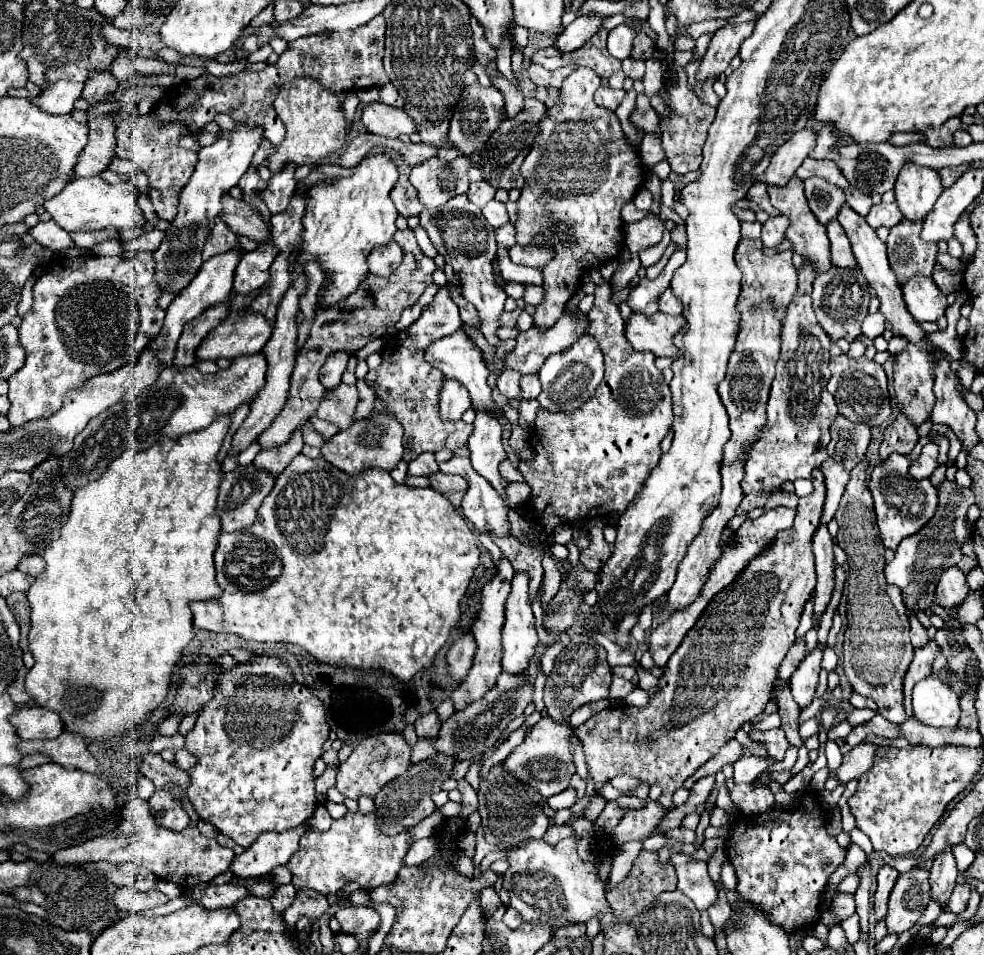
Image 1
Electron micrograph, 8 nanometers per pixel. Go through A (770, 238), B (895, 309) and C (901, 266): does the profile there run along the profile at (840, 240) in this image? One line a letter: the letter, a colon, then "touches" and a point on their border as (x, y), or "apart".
A: apart
B: touches (849, 241)
C: apart

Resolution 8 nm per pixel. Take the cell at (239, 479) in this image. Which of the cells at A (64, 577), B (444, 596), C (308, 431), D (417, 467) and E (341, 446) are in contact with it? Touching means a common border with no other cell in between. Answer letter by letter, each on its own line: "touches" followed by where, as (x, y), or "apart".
A: touches (215, 504)
B: touches (256, 513)
C: apart
D: apart
E: apart

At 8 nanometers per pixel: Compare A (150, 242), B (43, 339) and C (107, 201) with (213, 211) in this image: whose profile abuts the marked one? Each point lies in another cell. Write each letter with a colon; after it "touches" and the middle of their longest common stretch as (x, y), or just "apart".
A: touches (160, 242)
B: touches (153, 274)
C: apart

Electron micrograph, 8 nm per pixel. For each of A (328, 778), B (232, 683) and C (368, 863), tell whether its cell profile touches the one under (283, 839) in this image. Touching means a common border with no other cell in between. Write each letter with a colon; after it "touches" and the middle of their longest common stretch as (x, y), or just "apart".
A: apart
B: touches (274, 831)
C: touches (298, 847)

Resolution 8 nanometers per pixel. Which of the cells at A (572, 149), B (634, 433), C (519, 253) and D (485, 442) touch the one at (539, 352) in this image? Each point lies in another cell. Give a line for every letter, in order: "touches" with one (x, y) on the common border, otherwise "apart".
A: touches (549, 327)
B: touches (586, 324)
C: apart
D: apart

